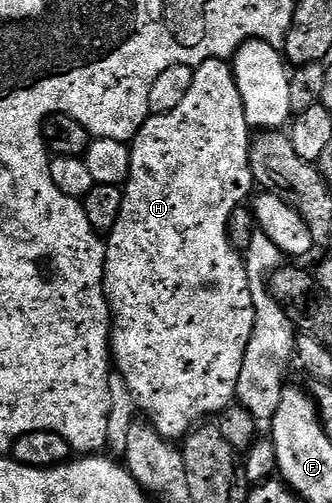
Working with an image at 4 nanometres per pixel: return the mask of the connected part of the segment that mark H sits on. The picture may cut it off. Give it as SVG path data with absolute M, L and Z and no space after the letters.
M208 60L198 64L193 69L191 90L187 90L183 102L179 102L179 106L175 106L175 110L167 114L150 115L131 141L131 166L129 179L123 185L123 210L119 210L119 222L115 222L112 232L108 233L105 246L105 298L109 302L111 313L111 360L116 371L120 372L127 382L127 390L131 390L138 413L165 440L184 441L194 428L206 423L210 418L221 416L237 399L236 386L239 385L239 374L243 367L244 354L247 353L247 344L251 341L255 306L252 305L245 257L231 246L227 222L235 209L242 207L250 199L249 191L254 191L255 188L249 165L250 143L251 129L243 110L243 98L239 94L232 67L224 60Z

